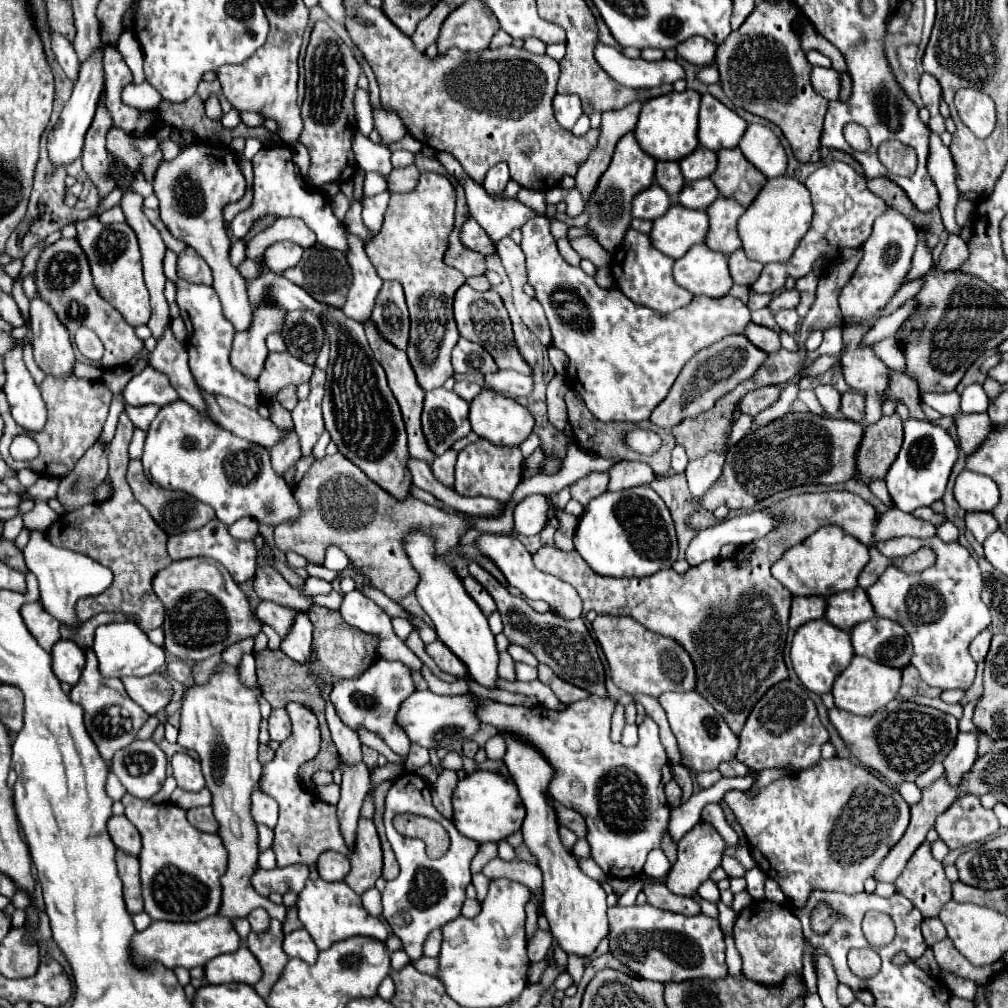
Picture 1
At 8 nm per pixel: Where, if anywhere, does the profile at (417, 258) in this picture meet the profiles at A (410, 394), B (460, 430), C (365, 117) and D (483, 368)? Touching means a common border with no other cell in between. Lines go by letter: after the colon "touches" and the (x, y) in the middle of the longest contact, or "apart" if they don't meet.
A: touches (414, 373)
B: touches (433, 389)
C: apart
D: touches (450, 356)

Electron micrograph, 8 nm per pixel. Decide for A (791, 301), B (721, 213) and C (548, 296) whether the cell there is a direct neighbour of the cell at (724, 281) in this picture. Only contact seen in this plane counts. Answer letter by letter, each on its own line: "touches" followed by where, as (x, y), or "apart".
A: apart
B: touches (714, 250)
C: touches (710, 296)

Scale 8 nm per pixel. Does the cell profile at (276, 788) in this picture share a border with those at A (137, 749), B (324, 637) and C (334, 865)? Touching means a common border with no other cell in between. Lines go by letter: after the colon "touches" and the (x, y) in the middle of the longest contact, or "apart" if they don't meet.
A: apart
B: touches (320, 739)
C: touches (331, 850)

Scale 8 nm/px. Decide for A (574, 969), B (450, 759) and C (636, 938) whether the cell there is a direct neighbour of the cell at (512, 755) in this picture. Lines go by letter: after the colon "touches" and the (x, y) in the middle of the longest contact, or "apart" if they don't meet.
A: touches (578, 956)
B: apart
C: touches (608, 922)

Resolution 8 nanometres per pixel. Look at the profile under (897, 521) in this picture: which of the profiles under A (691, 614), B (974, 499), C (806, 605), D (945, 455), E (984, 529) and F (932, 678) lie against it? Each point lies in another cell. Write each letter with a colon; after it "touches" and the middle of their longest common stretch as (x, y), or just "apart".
A: touches (873, 530)
B: apart
C: apart
D: touches (903, 511)
E: apart
F: touches (906, 535)

